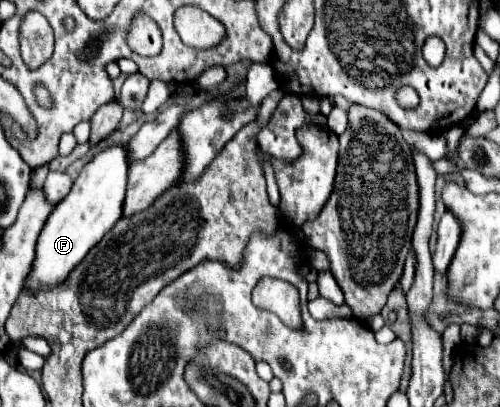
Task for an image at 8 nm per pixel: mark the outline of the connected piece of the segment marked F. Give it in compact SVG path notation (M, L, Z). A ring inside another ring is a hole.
M114 145L98 155L80 171L68 197L64 197L48 217L36 245L36 259L24 281L26 289L48 289L60 285L66 275L86 257L86 253L114 227L122 217L128 181L128 147Z

